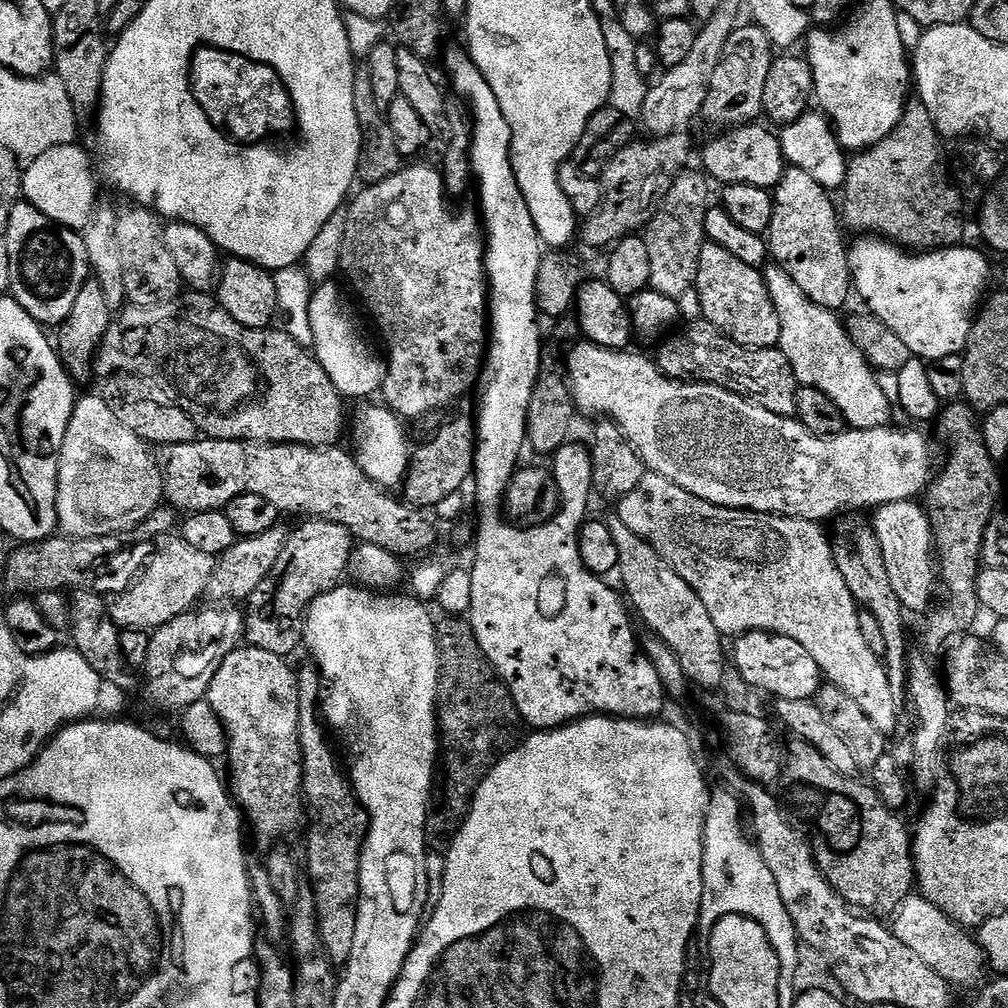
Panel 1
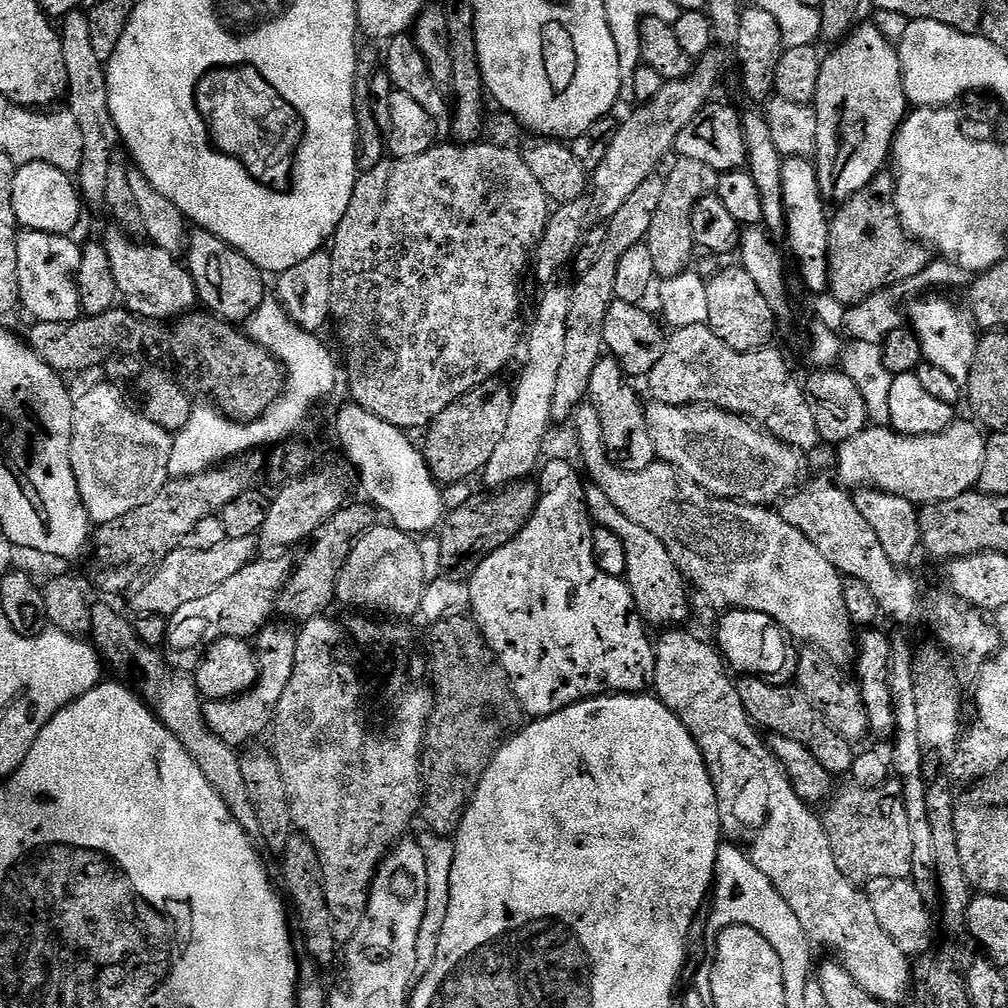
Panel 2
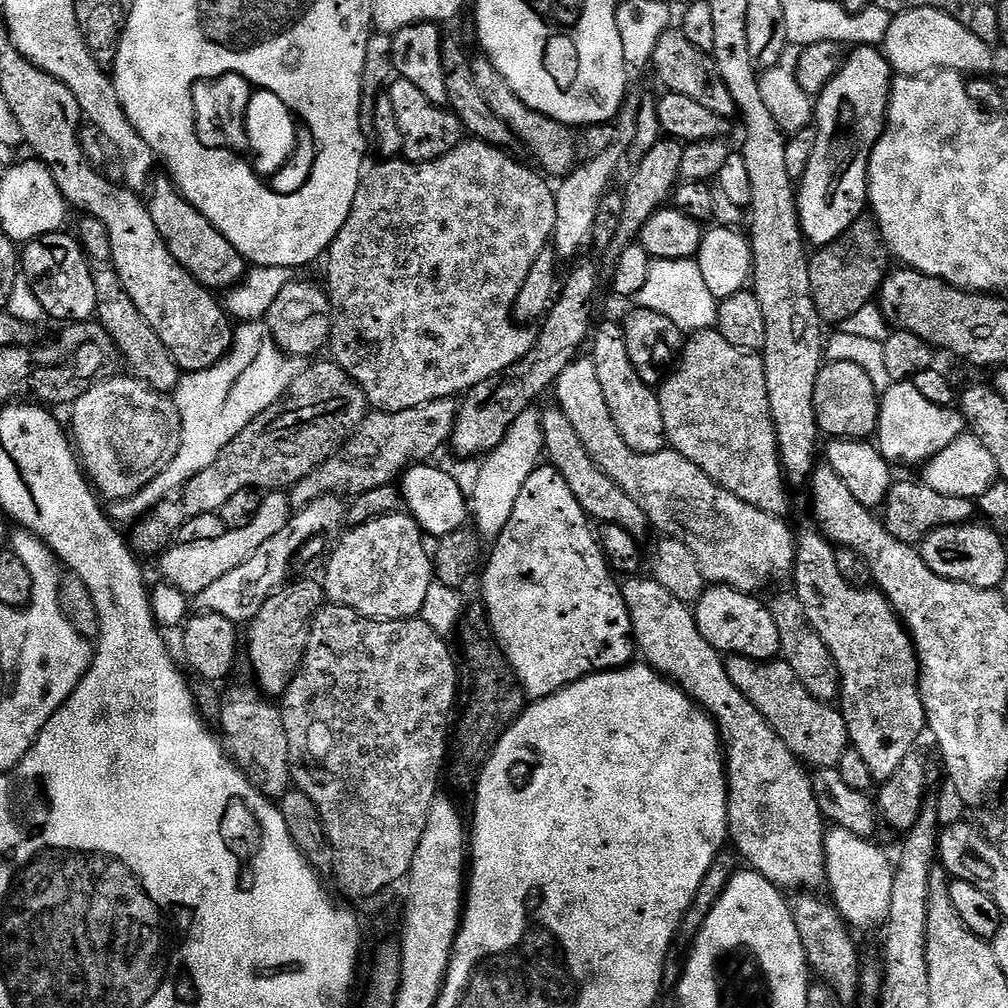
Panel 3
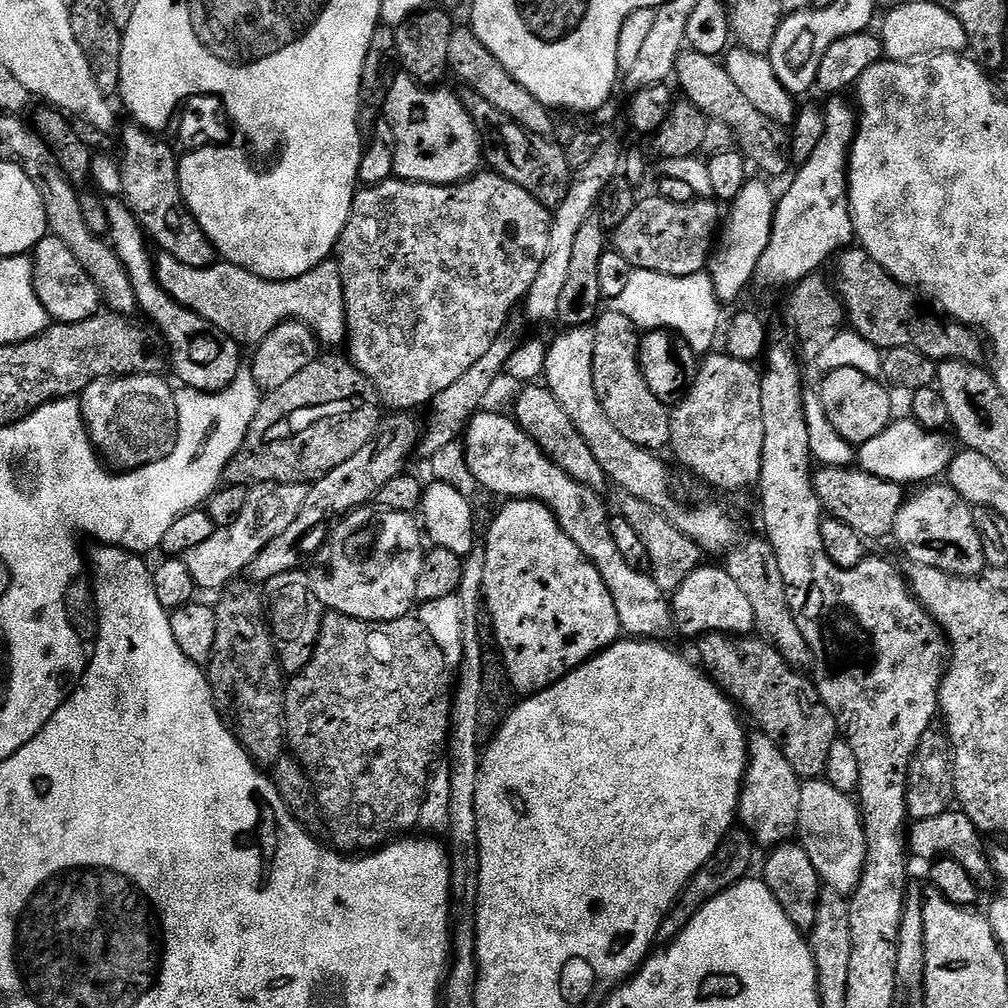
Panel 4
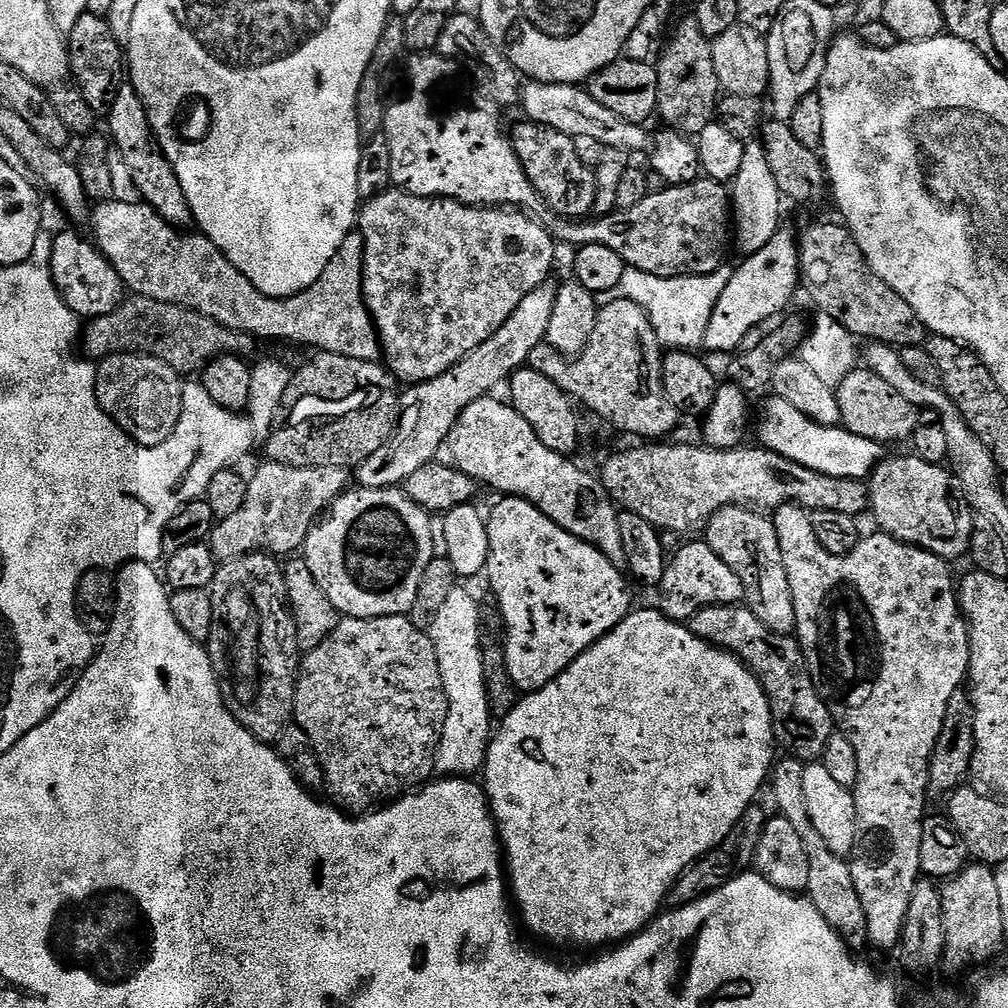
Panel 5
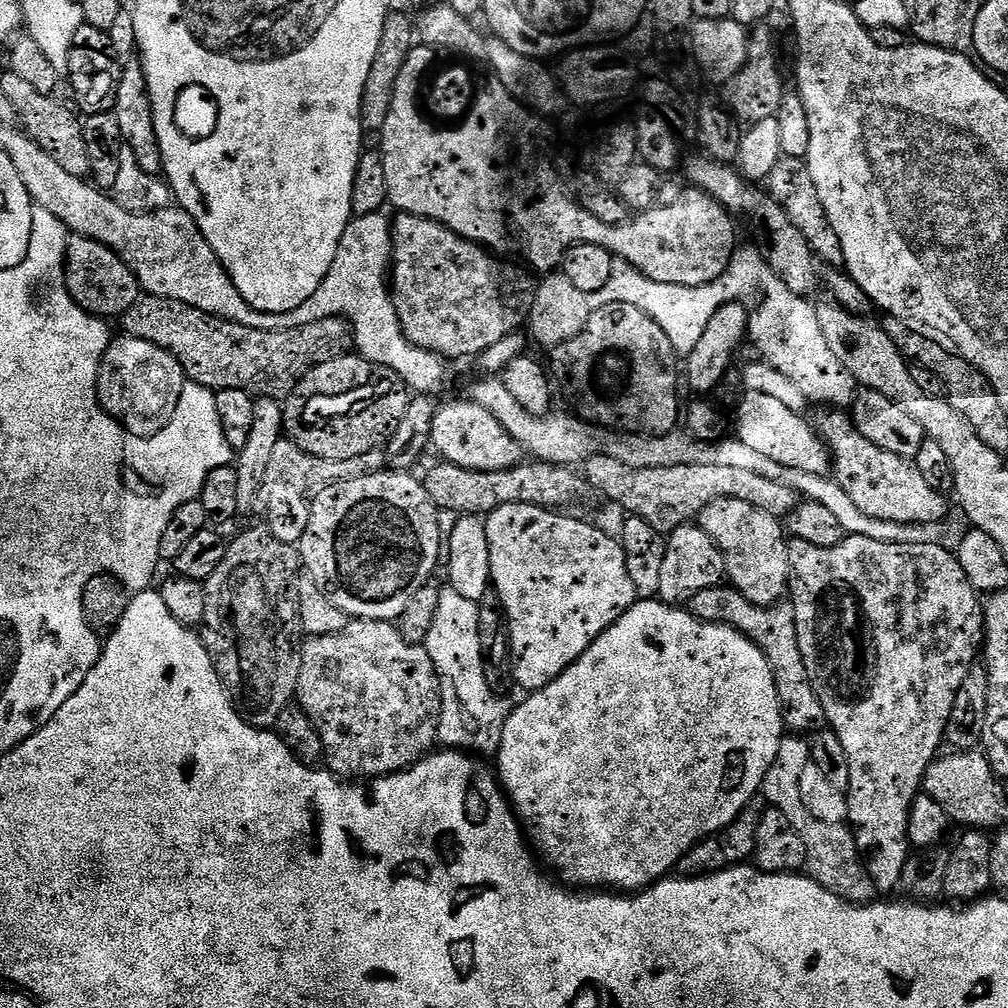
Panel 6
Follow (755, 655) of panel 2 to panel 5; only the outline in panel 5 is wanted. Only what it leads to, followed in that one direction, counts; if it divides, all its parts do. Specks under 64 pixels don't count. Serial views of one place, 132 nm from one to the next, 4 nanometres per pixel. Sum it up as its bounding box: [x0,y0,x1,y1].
[658,542,744,622]

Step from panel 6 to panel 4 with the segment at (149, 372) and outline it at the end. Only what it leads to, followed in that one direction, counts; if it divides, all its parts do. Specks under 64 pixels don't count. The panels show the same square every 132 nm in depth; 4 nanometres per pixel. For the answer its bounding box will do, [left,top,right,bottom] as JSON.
[79,374,182,470]

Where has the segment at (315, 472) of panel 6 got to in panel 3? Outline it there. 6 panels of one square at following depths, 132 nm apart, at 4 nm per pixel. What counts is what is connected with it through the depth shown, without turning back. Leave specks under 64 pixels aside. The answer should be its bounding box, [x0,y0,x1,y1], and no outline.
[159,490,294,598]

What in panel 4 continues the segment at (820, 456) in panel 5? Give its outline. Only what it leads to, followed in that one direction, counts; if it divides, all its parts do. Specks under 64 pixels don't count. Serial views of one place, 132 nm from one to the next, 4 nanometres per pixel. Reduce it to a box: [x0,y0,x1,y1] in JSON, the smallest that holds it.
[858,418,954,486]

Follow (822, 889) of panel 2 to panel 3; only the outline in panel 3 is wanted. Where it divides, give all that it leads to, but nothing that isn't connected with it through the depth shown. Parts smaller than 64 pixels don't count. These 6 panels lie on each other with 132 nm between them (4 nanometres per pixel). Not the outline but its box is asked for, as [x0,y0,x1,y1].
[622,578,828,890]

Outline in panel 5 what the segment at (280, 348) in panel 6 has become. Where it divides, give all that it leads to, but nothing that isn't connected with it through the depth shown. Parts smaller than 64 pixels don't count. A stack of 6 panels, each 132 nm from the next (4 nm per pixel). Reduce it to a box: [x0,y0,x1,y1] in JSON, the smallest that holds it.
[83,294,258,377]

